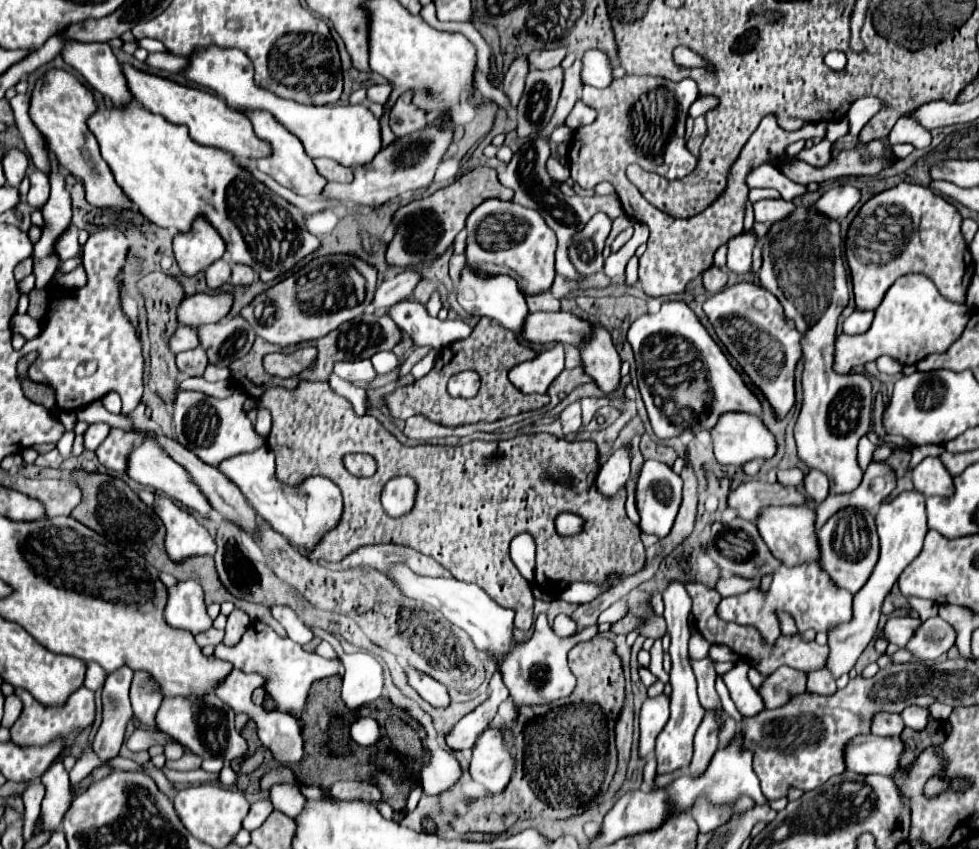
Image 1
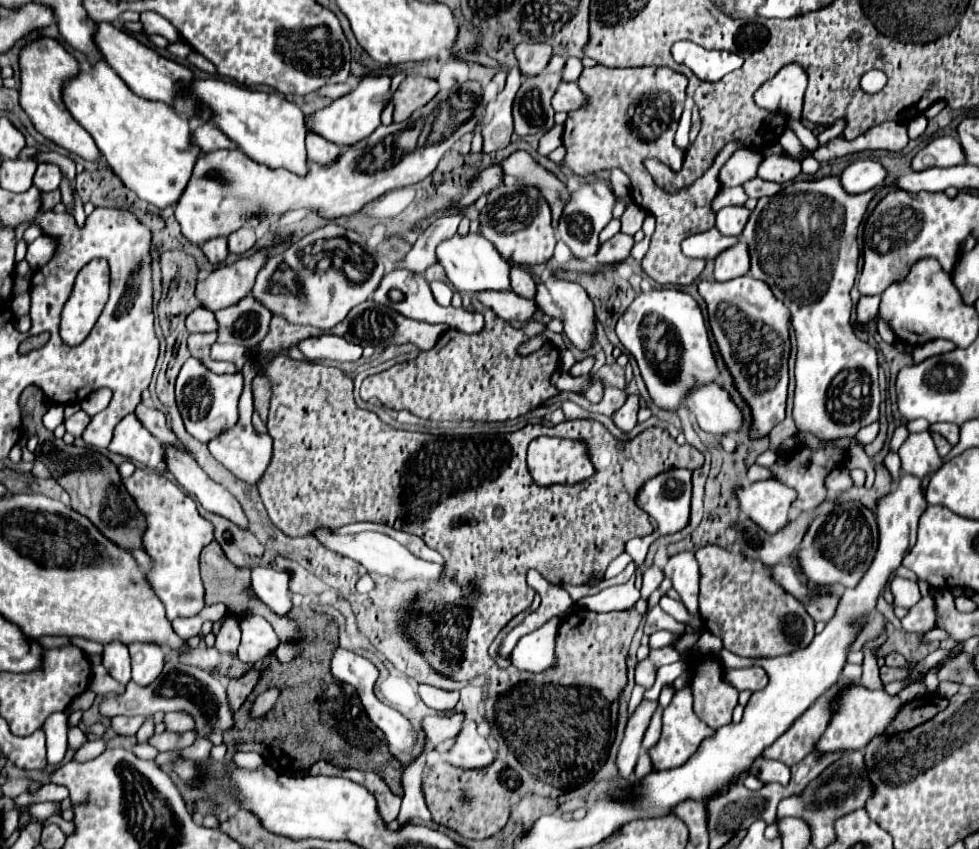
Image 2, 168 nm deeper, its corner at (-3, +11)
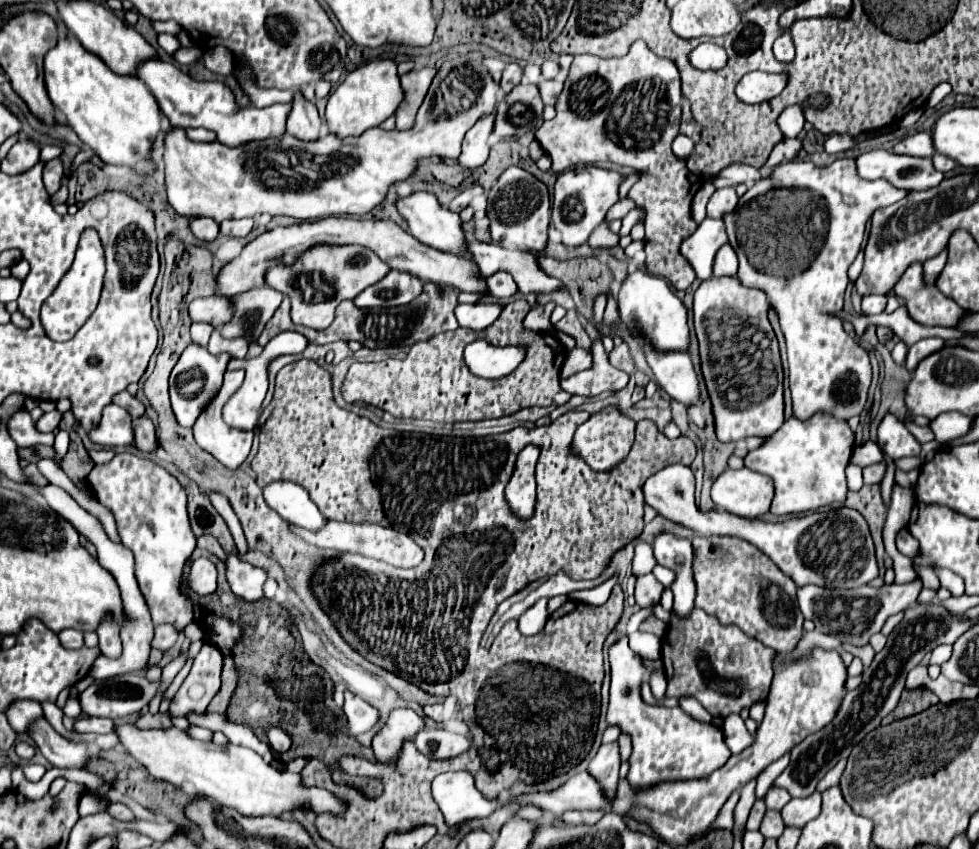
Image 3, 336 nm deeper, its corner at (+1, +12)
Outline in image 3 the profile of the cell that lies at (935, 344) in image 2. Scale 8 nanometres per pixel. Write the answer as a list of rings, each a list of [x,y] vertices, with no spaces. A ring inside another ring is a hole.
[[[930,337],[930,339],[922,339],[922,341],[914,343],[914,345],[908,349],[906,367],[908,367],[910,371],[914,371],[916,365],[918,365],[924,357],[932,355],[934,351],[938,351],[938,349],[942,349],[942,347],[944,347],[944,339],[940,339],[940,337]]]

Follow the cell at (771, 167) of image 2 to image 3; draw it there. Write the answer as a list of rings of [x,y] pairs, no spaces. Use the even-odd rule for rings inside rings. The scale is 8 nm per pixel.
[[[782,139],[770,153],[768,161],[766,161],[766,167],[778,167],[782,163],[788,163],[788,161],[794,161],[798,157],[798,153],[802,151],[804,147],[804,141],[802,139]]]

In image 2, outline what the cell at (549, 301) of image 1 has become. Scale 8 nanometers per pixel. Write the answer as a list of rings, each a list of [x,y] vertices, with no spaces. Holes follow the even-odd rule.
[[[510,262],[510,288],[522,298],[532,300],[534,298],[534,278],[530,276],[528,270],[518,266],[516,262]]]

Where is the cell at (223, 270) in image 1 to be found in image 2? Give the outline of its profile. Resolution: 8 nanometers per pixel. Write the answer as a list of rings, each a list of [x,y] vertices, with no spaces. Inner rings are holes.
[[[212,238],[210,242],[204,242],[202,244],[202,250],[204,254],[208,256],[208,260],[212,264],[220,264],[226,260],[228,256],[228,244],[226,244],[226,238]]]

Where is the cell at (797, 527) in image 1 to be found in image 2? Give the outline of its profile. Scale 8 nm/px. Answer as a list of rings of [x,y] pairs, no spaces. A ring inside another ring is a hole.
[[[758,480],[748,486],[736,486],[734,496],[740,510],[766,532],[780,530],[788,520],[788,508],[794,502],[794,490],[778,480]]]

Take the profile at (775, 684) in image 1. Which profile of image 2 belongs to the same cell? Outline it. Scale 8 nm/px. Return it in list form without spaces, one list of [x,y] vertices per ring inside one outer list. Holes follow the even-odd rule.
[[[752,666],[752,668],[742,668],[742,670],[726,670],[724,680],[734,684],[738,690],[750,690],[760,692],[768,684],[768,675],[762,666]]]

